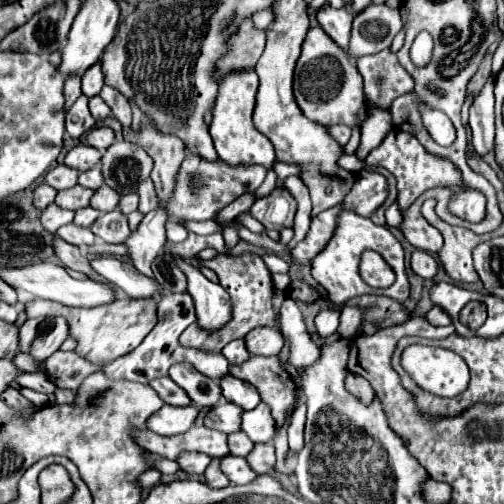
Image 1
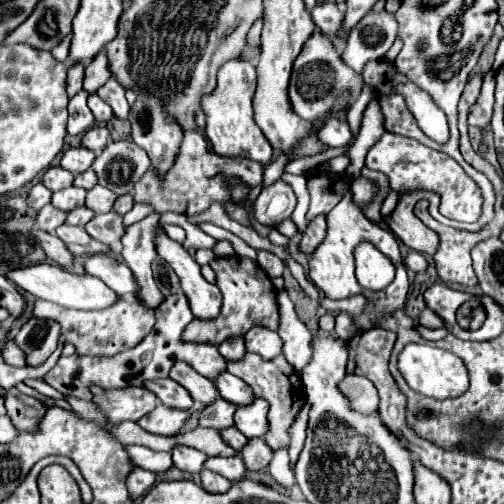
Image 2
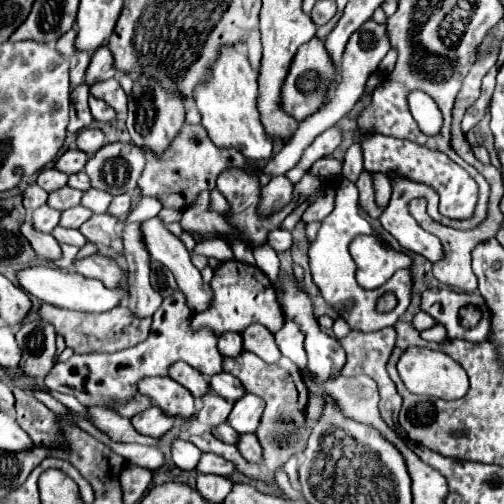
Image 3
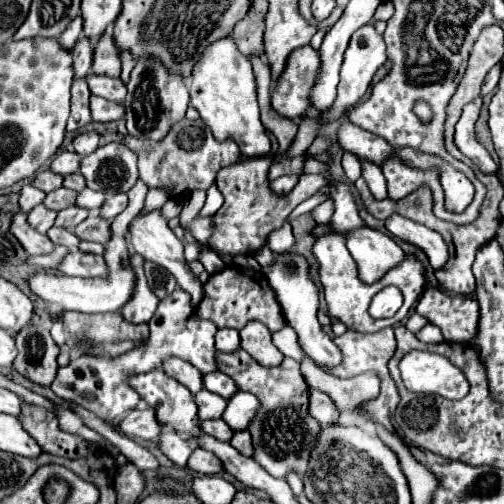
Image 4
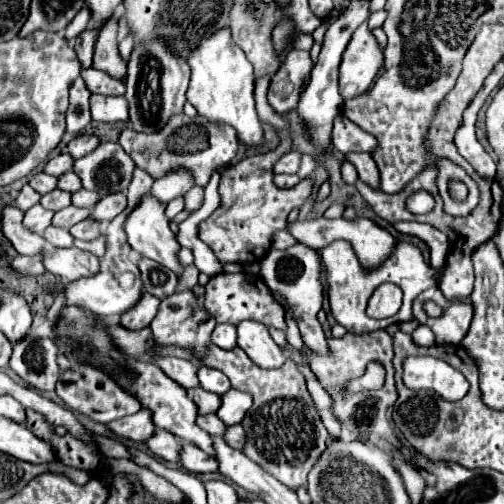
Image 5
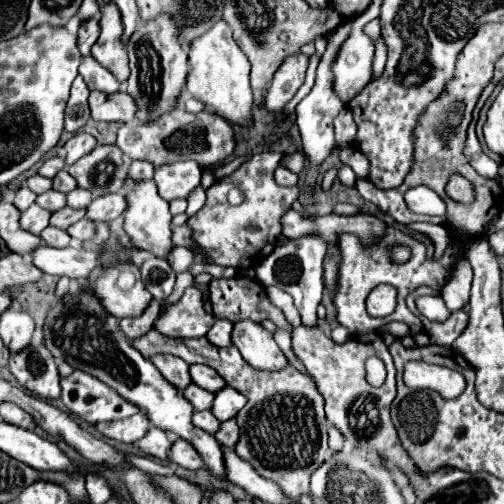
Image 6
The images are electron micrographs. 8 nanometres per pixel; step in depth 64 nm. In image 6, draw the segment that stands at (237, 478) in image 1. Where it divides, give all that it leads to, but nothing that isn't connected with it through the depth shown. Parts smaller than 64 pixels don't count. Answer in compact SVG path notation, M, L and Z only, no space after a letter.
M176 440L174 446L172 446L172 452L170 452L170 460L180 464L182 468L188 468L188 470L200 470L200 468L206 468L204 466L204 460L202 456L196 452L196 448L186 442L186 440Z

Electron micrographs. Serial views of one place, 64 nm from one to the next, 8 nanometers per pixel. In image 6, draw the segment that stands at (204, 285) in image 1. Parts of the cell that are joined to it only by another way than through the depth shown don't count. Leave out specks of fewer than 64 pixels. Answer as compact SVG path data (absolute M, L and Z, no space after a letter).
M128 178L124 182L124 190L126 190L126 200L128 200L128 210L124 212L124 230L130 236L130 242L136 248L154 254L156 258L168 260L168 254L174 248L172 230L170 230L172 214L168 212L168 202L164 198L160 198L154 180L144 180L144 184L136 186Z

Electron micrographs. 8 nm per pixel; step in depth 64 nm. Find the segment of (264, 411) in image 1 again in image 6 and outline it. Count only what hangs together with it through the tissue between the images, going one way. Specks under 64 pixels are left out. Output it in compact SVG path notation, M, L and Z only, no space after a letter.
M226 386L220 392L216 392L216 404L212 406L212 412L220 422L226 422L226 420L236 418L238 412L246 406L246 402L248 402L248 398L244 394Z

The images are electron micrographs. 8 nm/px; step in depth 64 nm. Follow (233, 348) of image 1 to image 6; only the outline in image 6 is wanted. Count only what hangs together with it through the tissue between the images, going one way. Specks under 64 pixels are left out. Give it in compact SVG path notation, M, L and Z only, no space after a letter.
M216 320L206 338L218 348L232 346L232 324L228 320Z

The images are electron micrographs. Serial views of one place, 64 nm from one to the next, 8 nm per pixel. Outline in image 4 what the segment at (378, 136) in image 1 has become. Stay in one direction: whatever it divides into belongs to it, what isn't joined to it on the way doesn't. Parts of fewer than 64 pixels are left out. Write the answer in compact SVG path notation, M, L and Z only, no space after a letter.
M344 152L342 166L344 166L344 172L346 172L346 176L348 176L350 182L356 182L360 178L360 158L356 154Z

